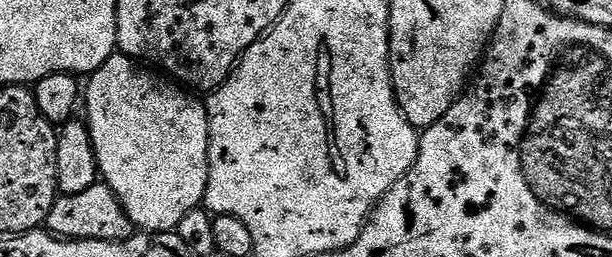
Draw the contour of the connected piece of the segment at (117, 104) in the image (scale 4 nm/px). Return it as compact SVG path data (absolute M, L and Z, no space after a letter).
M116 53L105 61L105 65L91 72L85 83L85 122L91 130L102 182L113 191L123 211L131 218L132 228L143 233L174 232L181 225L181 217L203 203L209 181L206 106L200 100L198 103L195 100L198 98L182 86L158 77L163 78L129 56Z

